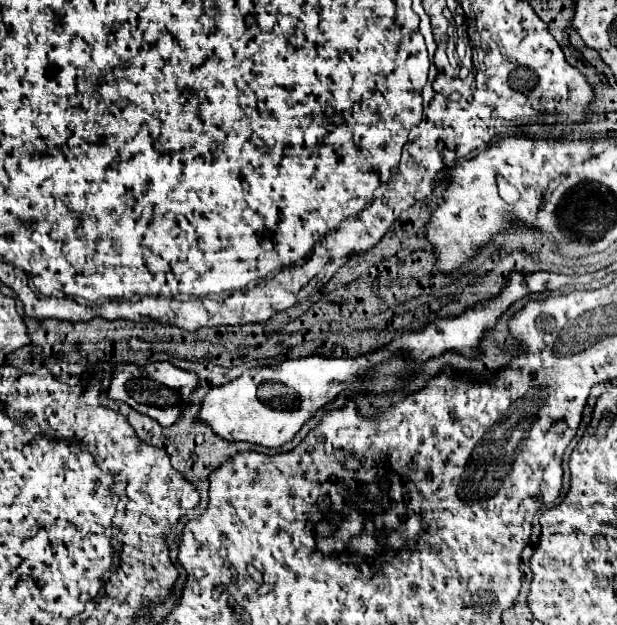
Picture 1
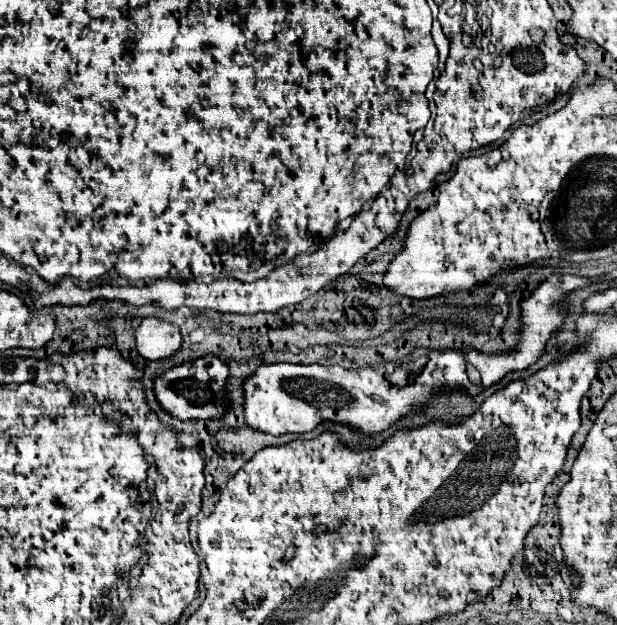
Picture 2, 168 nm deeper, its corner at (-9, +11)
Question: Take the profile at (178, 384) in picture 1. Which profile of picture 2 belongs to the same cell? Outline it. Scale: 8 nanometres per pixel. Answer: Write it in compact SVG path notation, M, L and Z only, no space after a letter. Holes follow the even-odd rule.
M206 355L182 365L174 365L164 373L156 375L154 381L154 395L164 411L180 421L190 419L208 419L220 417L224 413L224 381L228 377L228 367L214 355Z

